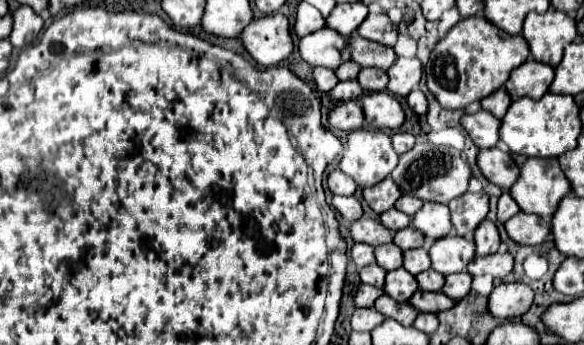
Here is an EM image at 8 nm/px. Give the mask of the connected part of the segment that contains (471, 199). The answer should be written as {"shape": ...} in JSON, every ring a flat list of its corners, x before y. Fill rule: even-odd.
{"shape":[[463,193,449,203,451,221,457,235,471,235,489,213,489,197,485,193]]}

